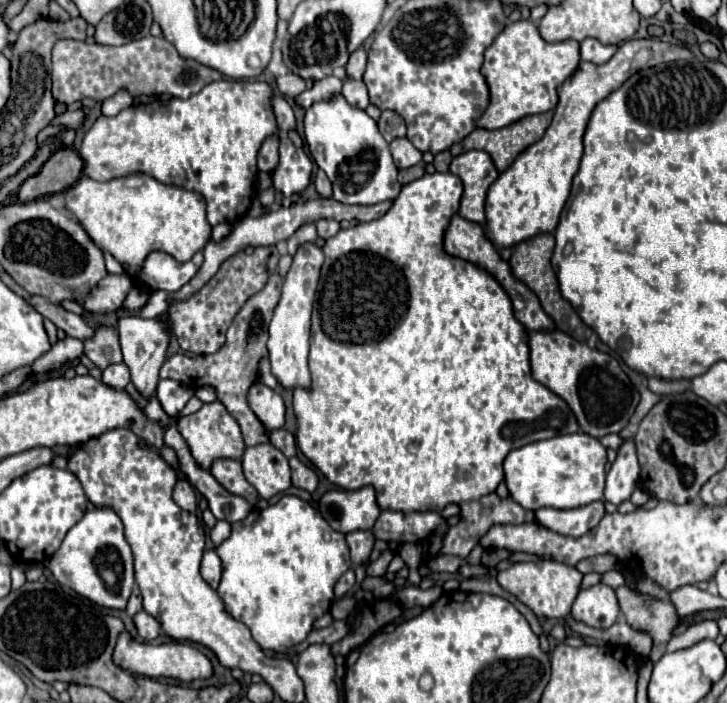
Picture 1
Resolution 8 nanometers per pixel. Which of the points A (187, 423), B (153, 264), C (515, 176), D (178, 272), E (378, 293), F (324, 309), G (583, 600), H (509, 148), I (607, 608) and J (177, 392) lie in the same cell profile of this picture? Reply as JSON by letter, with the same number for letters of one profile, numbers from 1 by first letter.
{"A":1,"B":2,"C":3,"D":2,"E":4,"F":4,"G":5,"H":6,"I":5,"J":7}

